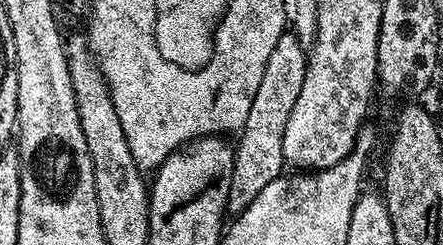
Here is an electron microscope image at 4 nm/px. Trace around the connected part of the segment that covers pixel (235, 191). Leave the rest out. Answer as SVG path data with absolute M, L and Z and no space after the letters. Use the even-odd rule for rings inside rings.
M286 30L279 42L275 42L271 55L267 57L267 70L263 70L259 90L255 90L255 102L251 102L247 122L235 140L231 190L227 205L230 213L240 214L244 208L251 206L255 194L259 194L259 190L263 190L267 182L282 175L286 167L283 158L283 130L287 130L287 118L291 118L291 110L299 98L299 90L303 90L306 63L306 45L301 44L297 36Z

